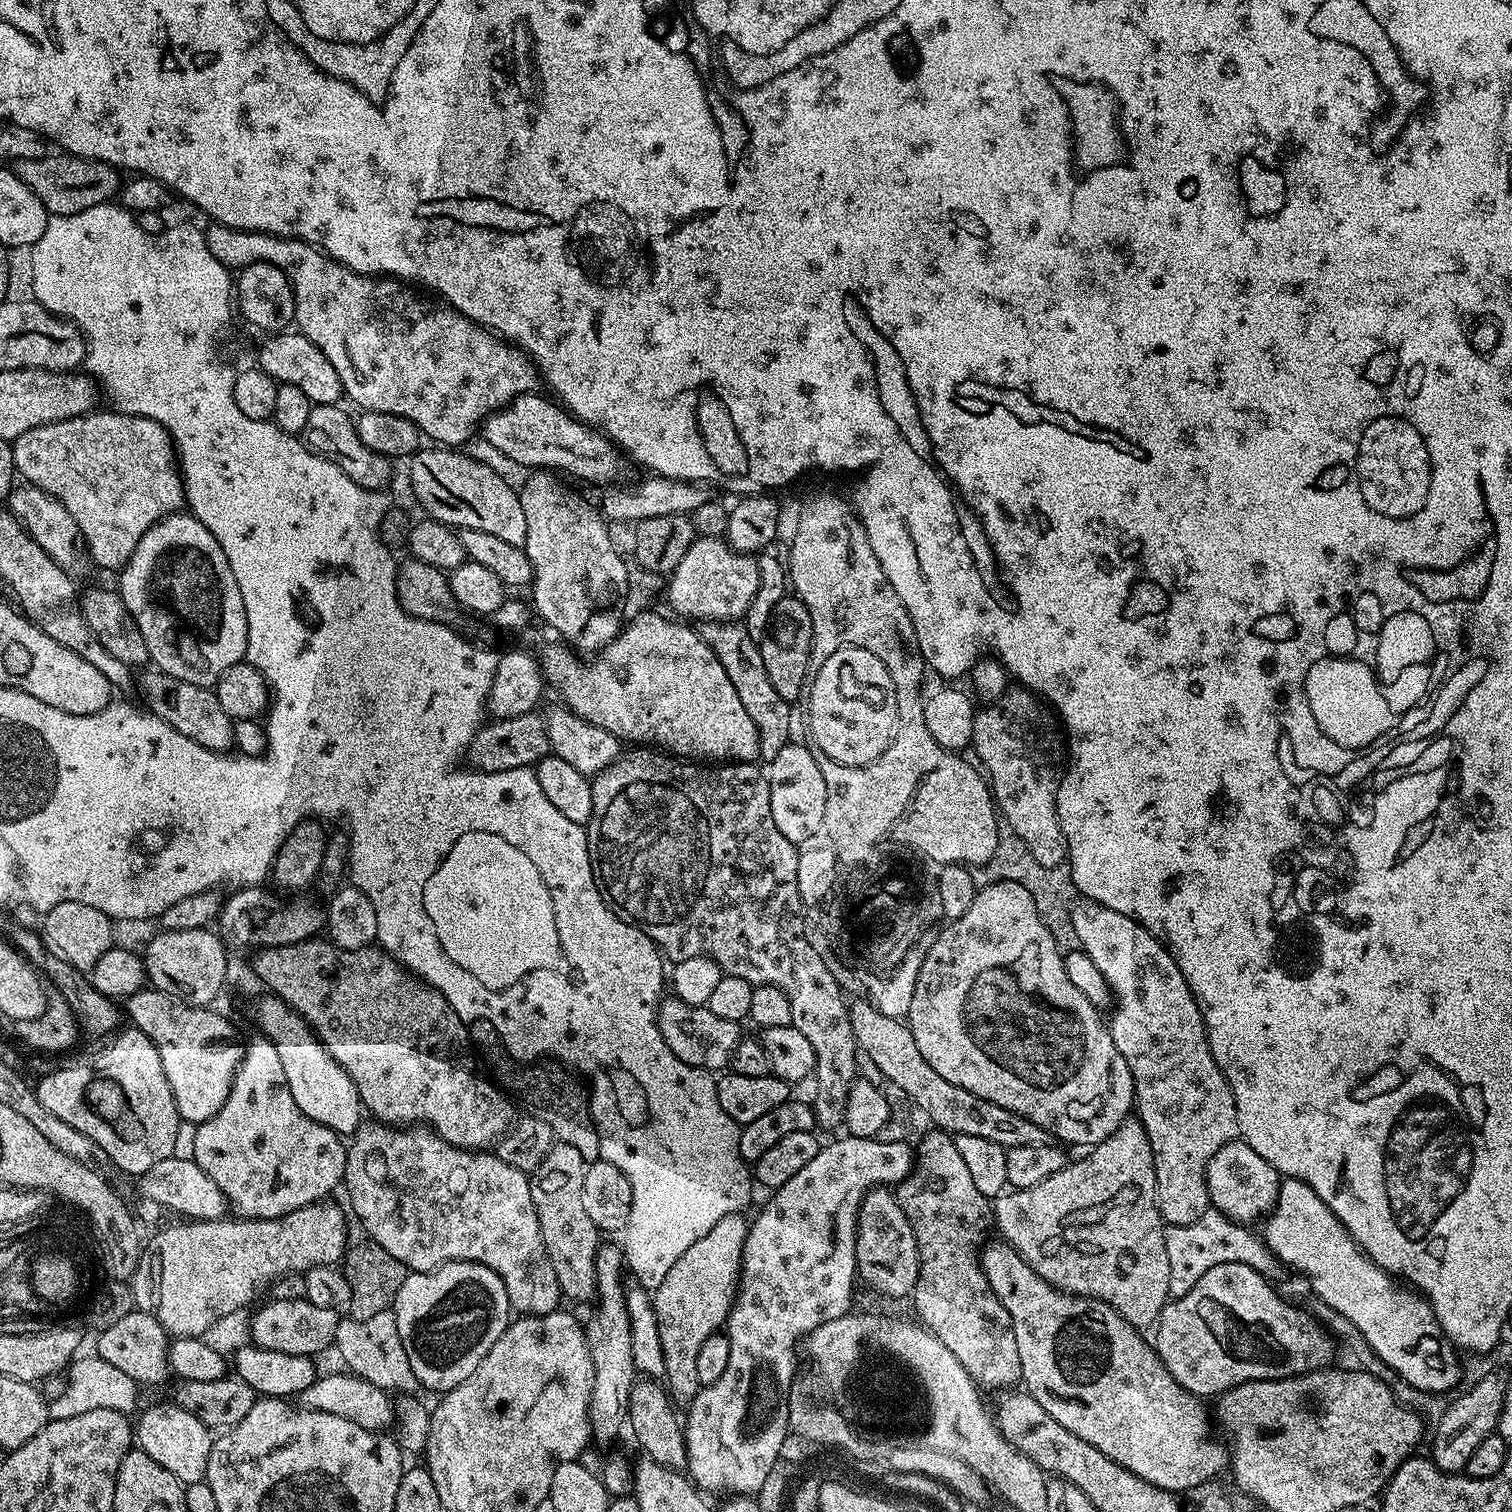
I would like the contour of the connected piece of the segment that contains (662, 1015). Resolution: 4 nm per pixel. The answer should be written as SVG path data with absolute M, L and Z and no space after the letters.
M675 998L661 999L656 1009L656 1024L666 1046L674 1050L678 1059L705 1070L727 1069L742 1039L739 1023L718 1018L718 1014L714 1014L706 1006L693 1006Z

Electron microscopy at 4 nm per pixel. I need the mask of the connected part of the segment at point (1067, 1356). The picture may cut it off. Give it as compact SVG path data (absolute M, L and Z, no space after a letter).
M988 1242L983 1245L980 1253L980 1264L984 1268L984 1273L994 1290L994 1294L998 1294L998 1302L1002 1302L1002 1306L1006 1306L1006 1310L1010 1314L1010 1322L1014 1326L1014 1342L1018 1342L1020 1379L1027 1395L1033 1396L1042 1406L1042 1410L1046 1410L1046 1414L1050 1414L1050 1418L1054 1418L1054 1422L1066 1426L1066 1430L1070 1430L1070 1434L1078 1434L1078 1438L1082 1438L1082 1442L1090 1442L1090 1446L1102 1450L1102 1454L1106 1458L1118 1462L1123 1468L1130 1469L1136 1476L1162 1490L1177 1494L1188 1494L1192 1488L1200 1488L1215 1481L1217 1479L1215 1476L1219 1474L1220 1470L1229 1465L1230 1452L1229 1449L1224 1449L1218 1441L1211 1440L1208 1437L1208 1414L1210 1418L1210 1412L1209 1409L1208 1412L1204 1409L1205 1401L1193 1392L1187 1392L1182 1386L1178 1386L1178 1382L1172 1377L1170 1370L1166 1370L1166 1366L1160 1360L1160 1355L1156 1353L1155 1347L1149 1341L1147 1344L1140 1337L1143 1335L1136 1327L1130 1322L1126 1322L1126 1318L1115 1312L1109 1304L1101 1300L1093 1300L1091 1296L1073 1296L1071 1292L1056 1288L1050 1282L1041 1278L1020 1257L1020 1253L1015 1248L1004 1242L999 1243L992 1245L991 1242Z

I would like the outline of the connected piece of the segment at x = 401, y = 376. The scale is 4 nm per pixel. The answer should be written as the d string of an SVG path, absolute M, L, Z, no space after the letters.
M215 222L209 223L207 226L209 228L206 228L206 235L210 246L210 254L214 254L214 258L218 258L223 264L228 265L229 269L239 270L245 264L266 262L267 264L278 266L284 271L292 284L292 293L296 303L295 327L303 336L310 338L310 342L314 342L314 346L318 346L318 350L322 350L322 354L326 354L326 358L330 358L334 370L338 370L338 378L342 378L344 396L347 399L352 399L357 404L357 409L365 412L398 414L402 418L414 422L414 426L420 429L427 439L428 436L432 439L429 441L435 442L437 445L464 446L460 444L466 443L475 432L477 435L478 429L492 413L500 411L507 404L517 400L519 396L525 396L527 392L533 391L537 387L535 384L536 380L538 384L538 369L532 363L531 356L524 349L517 348L515 344L505 340L503 336L496 335L492 329L483 328L478 322L474 322L462 315L457 308L452 308L439 299L433 298L427 291L421 290L411 283L401 282L399 279L389 278L385 275L363 276L360 272L350 270L345 264L339 264L333 256L329 256L327 252L321 250L317 245L308 244L304 240L293 240L291 236L272 236L269 232L247 232L241 228L231 228L225 224Z

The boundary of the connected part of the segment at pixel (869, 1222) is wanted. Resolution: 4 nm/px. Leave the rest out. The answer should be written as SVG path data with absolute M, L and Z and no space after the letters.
M877 1186L864 1195L856 1219L856 1270L861 1281L877 1288L884 1296L911 1297L920 1273L918 1246L914 1230L902 1214L895 1191L888 1186Z

